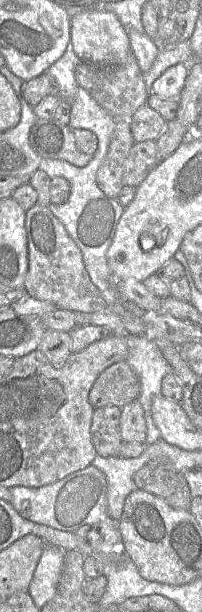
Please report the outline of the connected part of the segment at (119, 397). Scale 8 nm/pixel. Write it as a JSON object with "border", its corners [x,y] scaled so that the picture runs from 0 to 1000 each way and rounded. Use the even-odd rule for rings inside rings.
{"border":[[[629,588],[574,592],[510,605],[441,641],[436,654],[465,668],[515,663],[604,667],[683,654],[693,621]]]}

